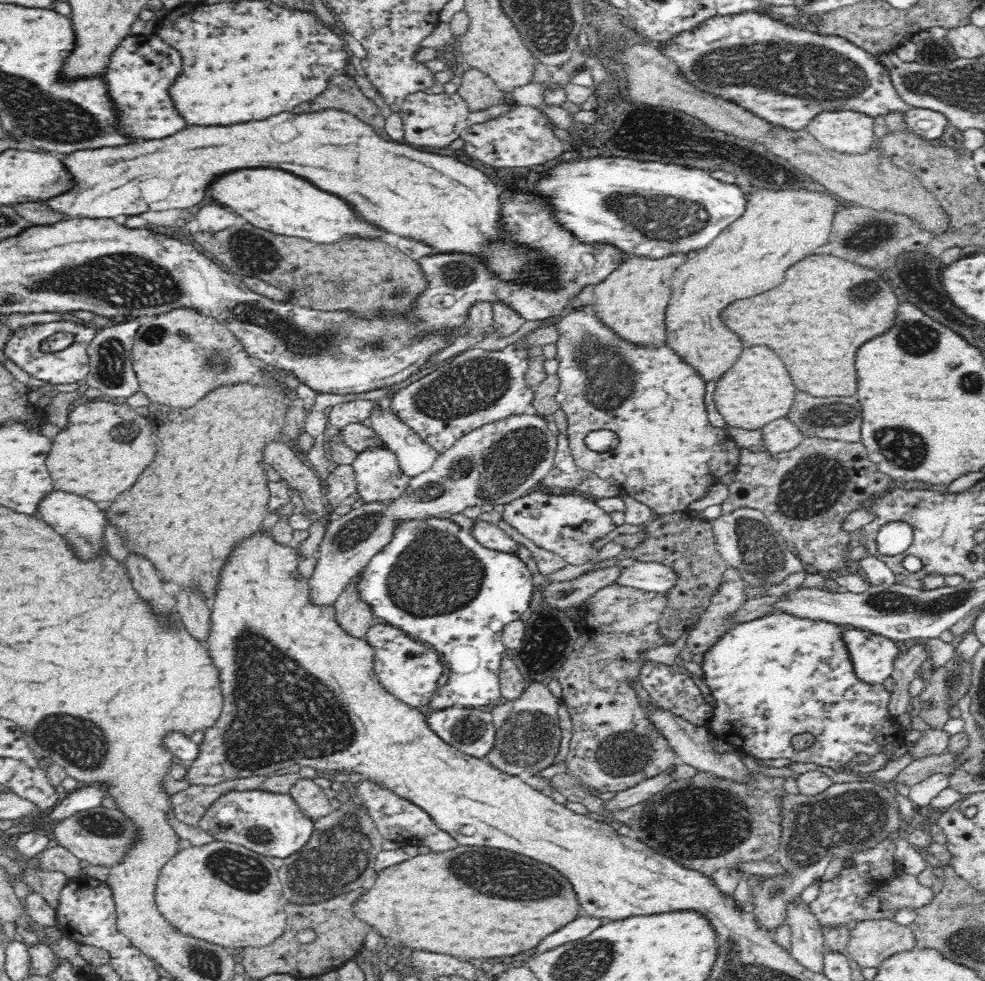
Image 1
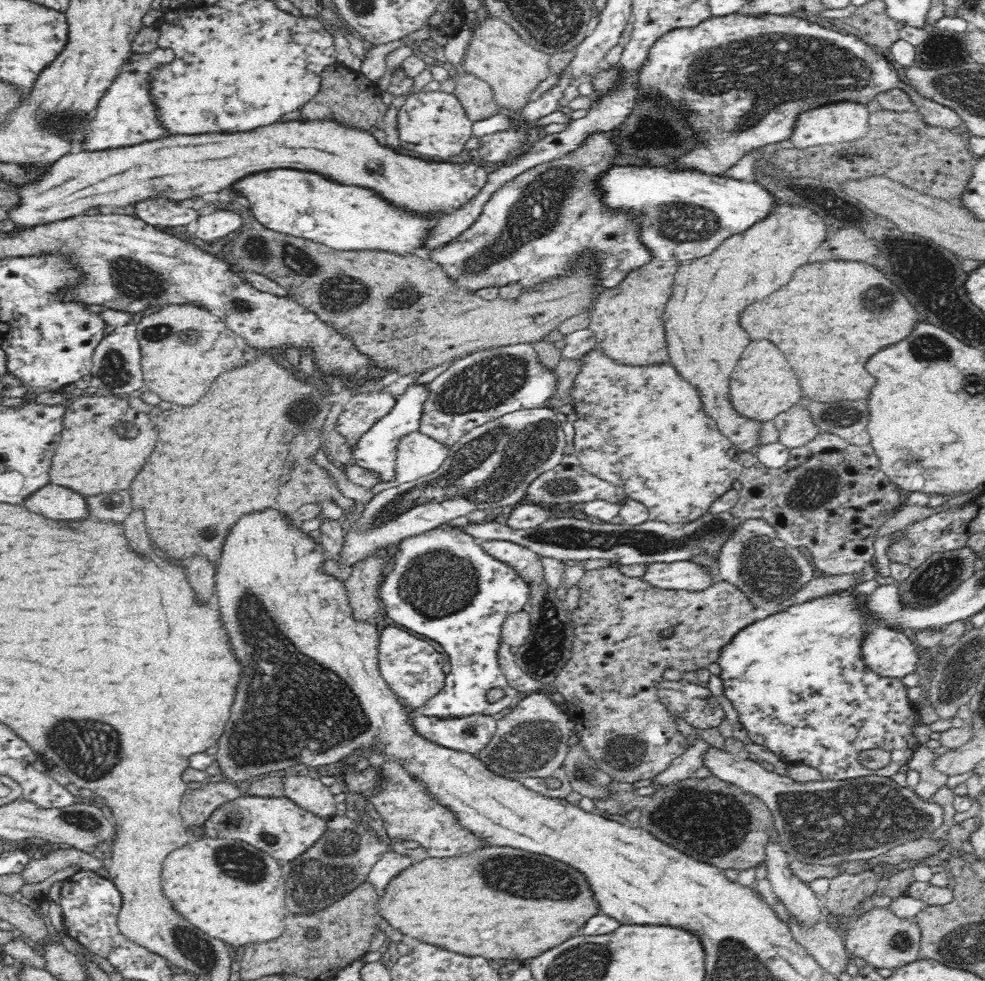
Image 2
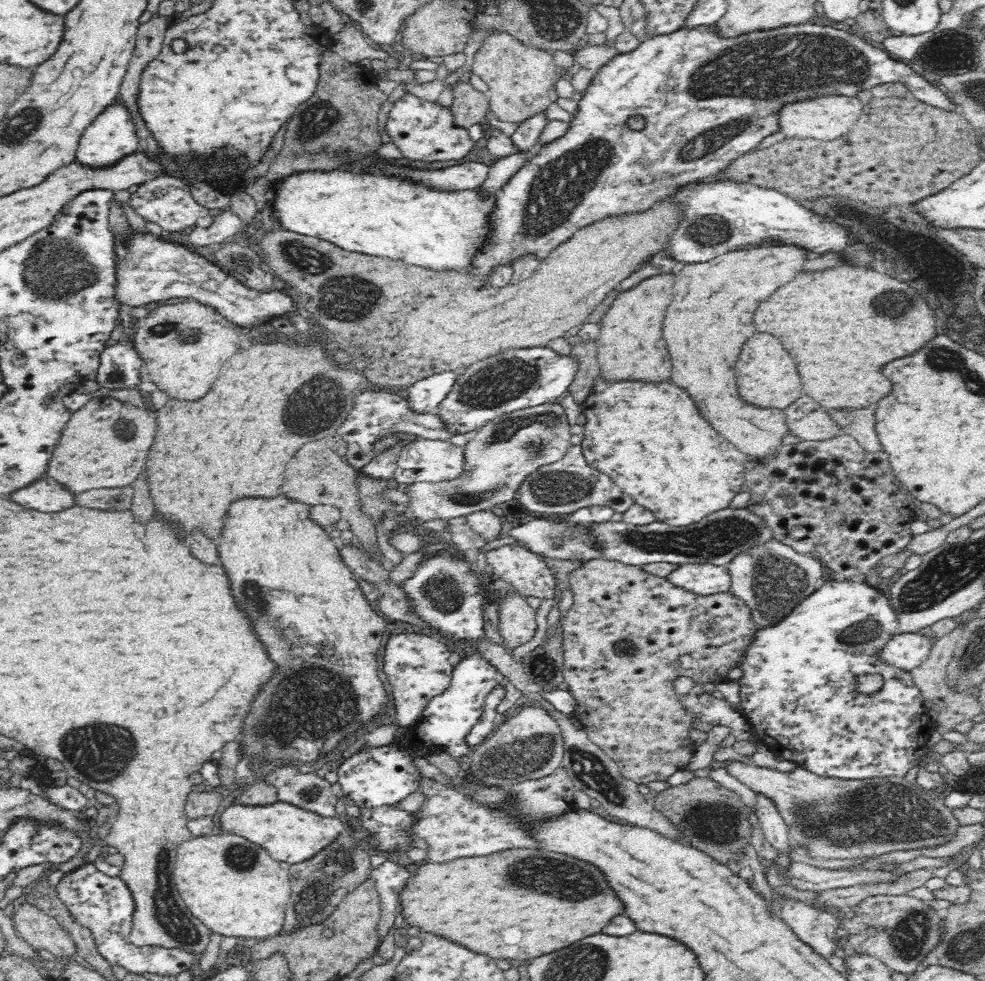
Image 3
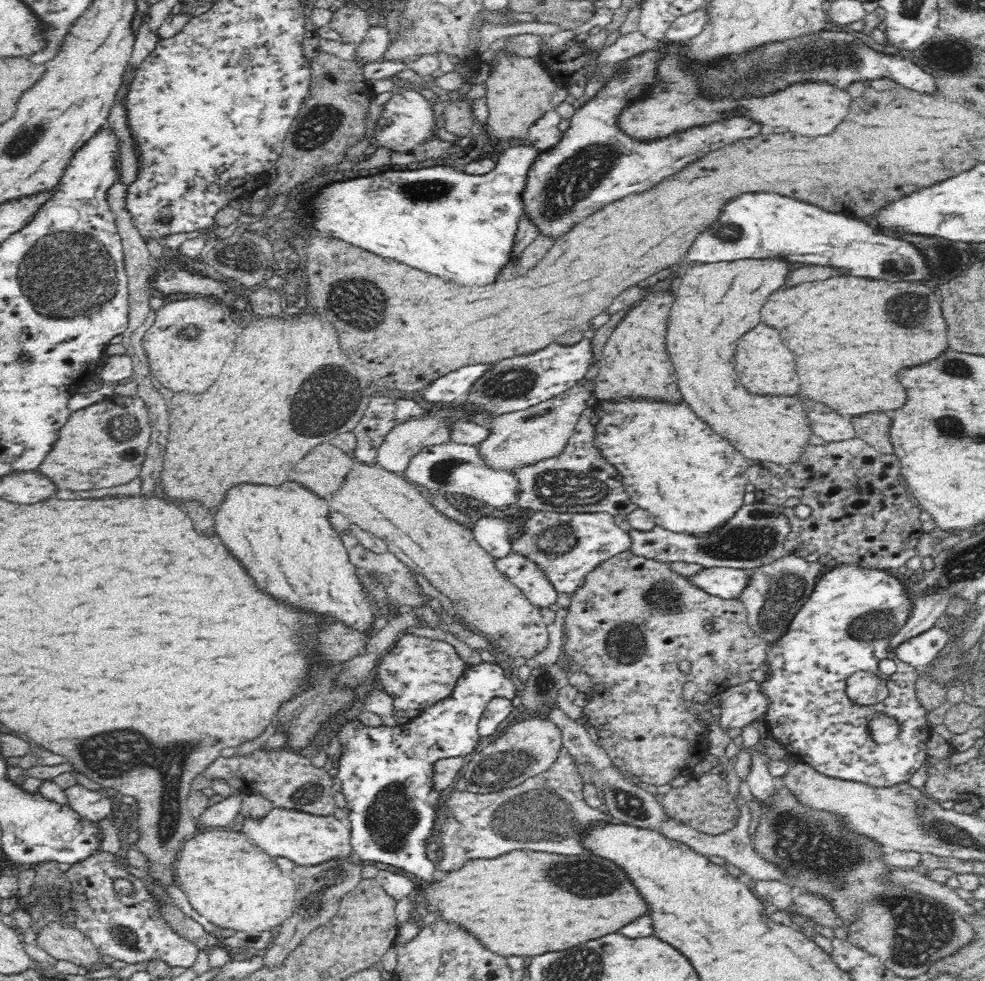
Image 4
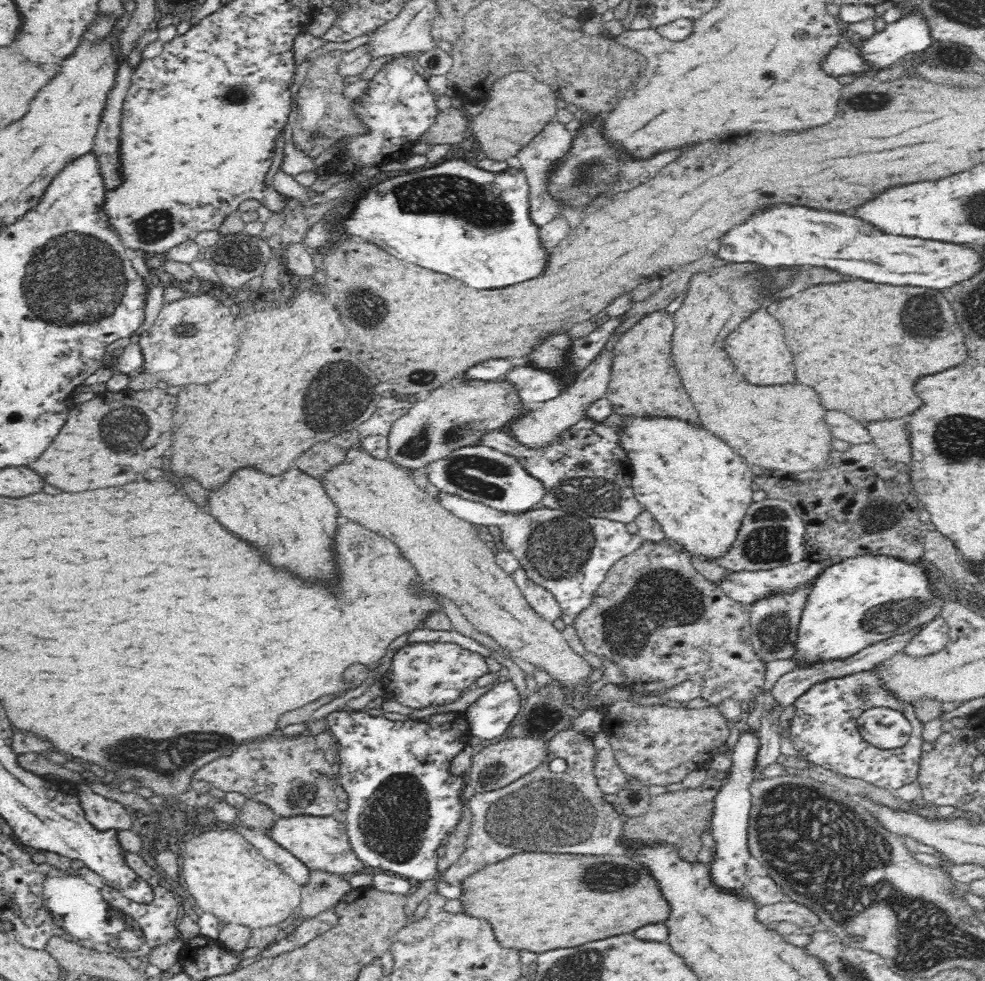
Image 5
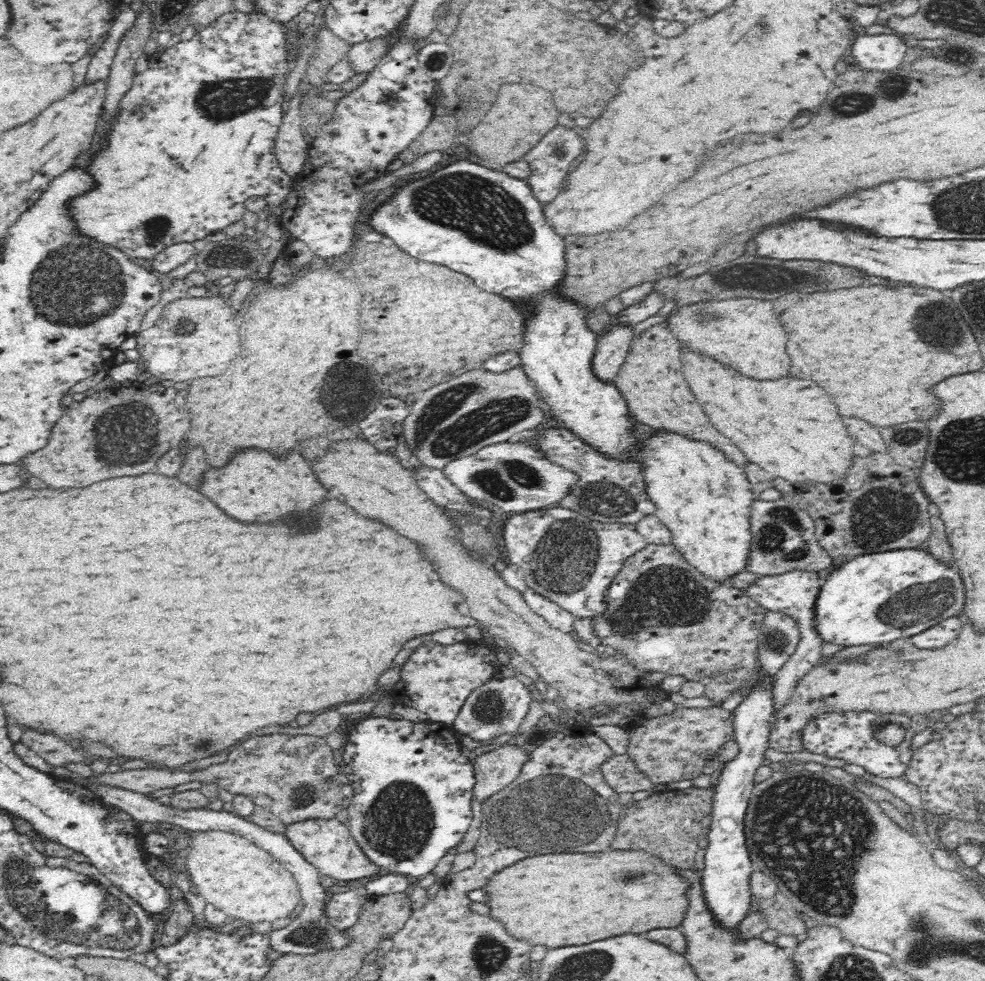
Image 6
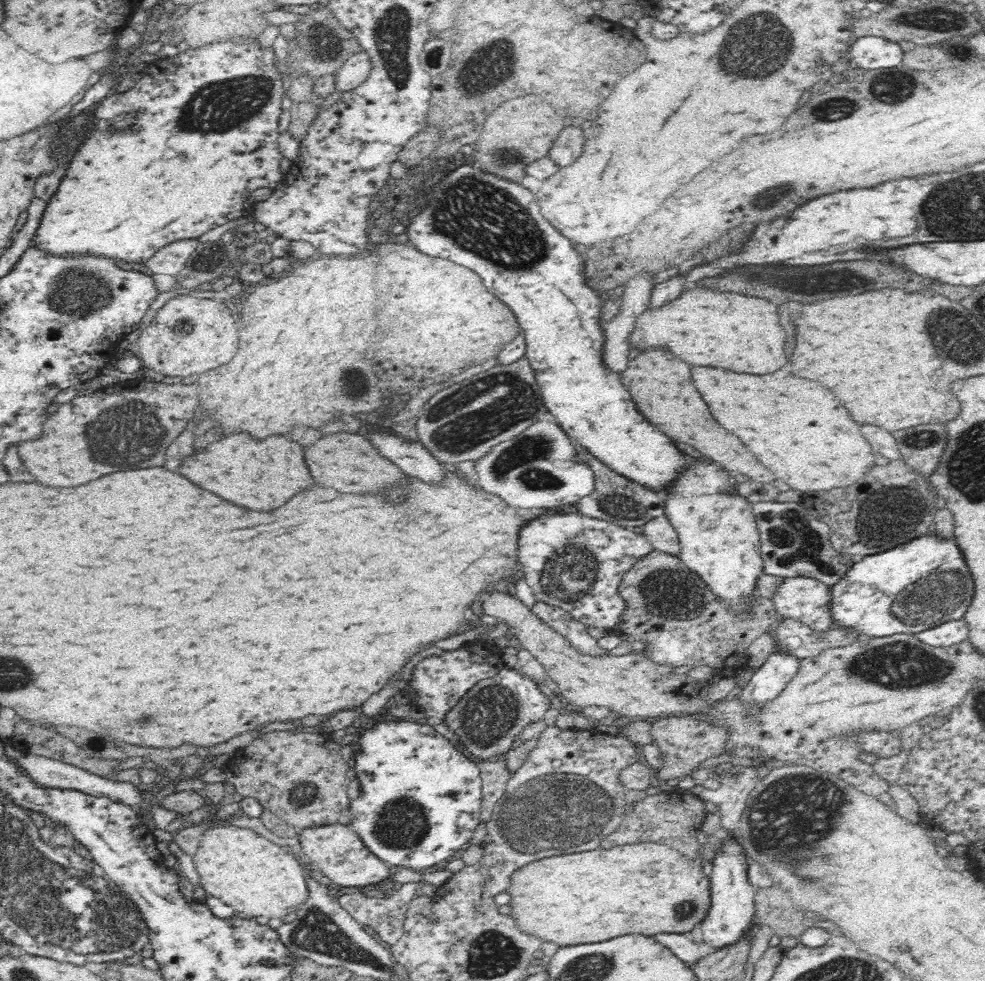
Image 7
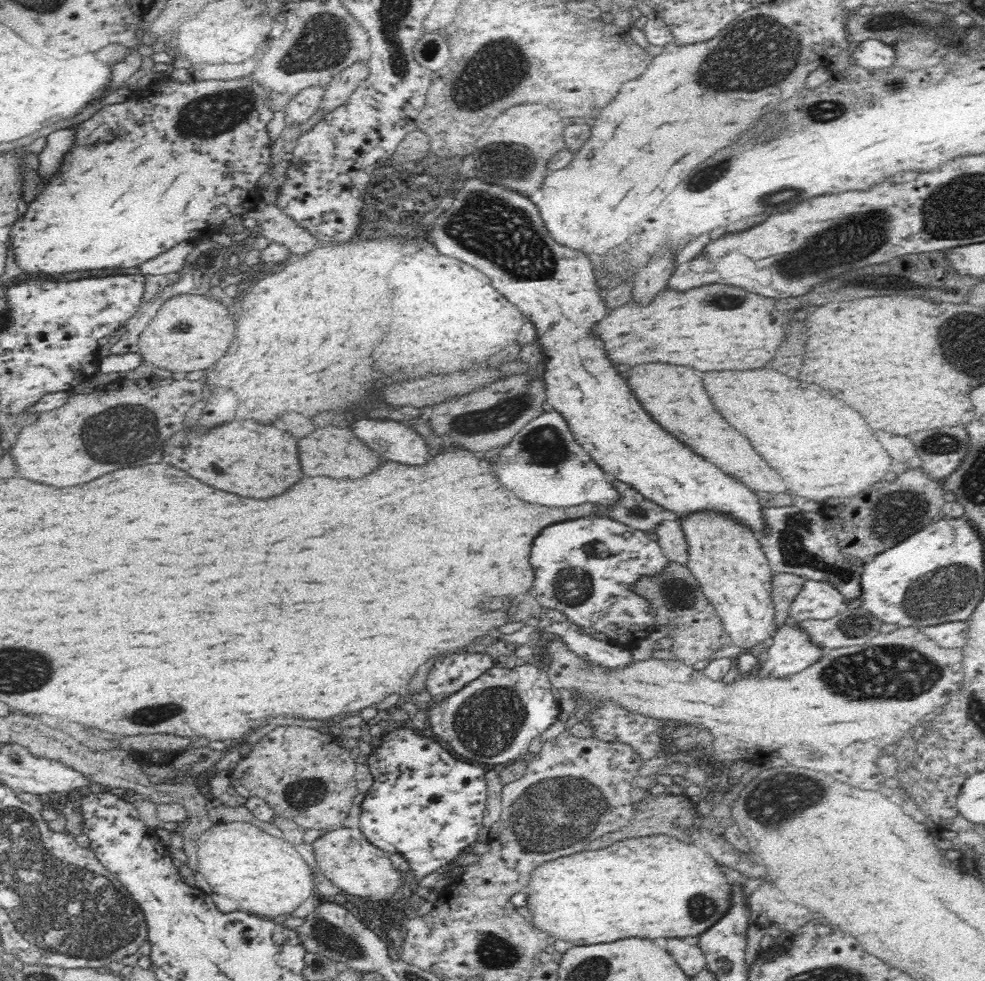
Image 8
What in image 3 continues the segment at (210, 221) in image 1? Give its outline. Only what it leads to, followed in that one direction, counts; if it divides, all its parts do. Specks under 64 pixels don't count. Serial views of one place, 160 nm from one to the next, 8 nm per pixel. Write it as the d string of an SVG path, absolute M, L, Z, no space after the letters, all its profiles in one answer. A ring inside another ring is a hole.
M228 210L216 215L208 228L192 228L188 233L188 244L190 246L220 246L226 239L238 235L244 227L238 216Z

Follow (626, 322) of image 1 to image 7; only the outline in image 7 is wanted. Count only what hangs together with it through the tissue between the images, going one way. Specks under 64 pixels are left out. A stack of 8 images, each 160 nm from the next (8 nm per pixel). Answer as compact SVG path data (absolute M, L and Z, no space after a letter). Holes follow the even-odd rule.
M648 350L648 352L644 352L644 356L636 355L632 364L628 363L626 372L622 371L619 375L624 380L624 384L628 384L628 390L634 394L632 398L636 400L636 406L640 408L640 412L644 412L644 416L648 416L648 420L652 420L652 424L656 424L658 428L664 428L664 432L668 432L668 436L672 436L674 440L678 440L682 444L696 446L710 460L724 464L722 468L730 470L730 473L744 474L750 478L750 482L768 484L766 478L760 478L762 472L766 472L766 468L760 462L756 462L752 452L742 444L742 440L738 436L724 430L714 420L708 404L702 400L700 392L696 390L694 380L688 378L690 376L688 364L684 364L682 360L678 360L674 356L668 356L668 352ZM670 364L672 364L672 368L670 368ZM716 430L720 432L718 440L710 438L710 434ZM756 466L758 466L758 472L756 472Z

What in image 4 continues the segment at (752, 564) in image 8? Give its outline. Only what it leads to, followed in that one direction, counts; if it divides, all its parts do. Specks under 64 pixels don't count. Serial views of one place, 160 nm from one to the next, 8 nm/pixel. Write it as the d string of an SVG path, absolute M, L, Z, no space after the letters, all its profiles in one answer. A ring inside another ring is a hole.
M598 400L594 411L599 418L596 445L622 473L630 498L654 517L657 526L670 532L704 538L722 528L744 506L746 484L750 480L747 476L751 467L748 459L732 448L728 440L710 432L710 428L686 404L614 404L613 401Z

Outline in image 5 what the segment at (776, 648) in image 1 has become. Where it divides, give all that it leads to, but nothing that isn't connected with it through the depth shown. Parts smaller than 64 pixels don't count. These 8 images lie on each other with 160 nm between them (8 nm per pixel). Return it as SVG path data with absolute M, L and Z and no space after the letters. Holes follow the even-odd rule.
M862 554L825 566L822 574L809 587L798 628L798 654L792 658L802 659L802 664L798 667L818 659L844 658L871 644L923 627L938 618L946 604L946 600L938 596L930 586L932 582L926 576L924 566L918 561L909 561L902 557ZM865 671L816 684L794 704L797 712L789 729L789 738L803 759L891 791L916 781L920 758L927 748L922 740L924 724L917 720L912 704L906 704L892 696L886 688L882 689L877 674ZM872 708L890 708L904 714L911 725L909 742L886 751L864 740L857 721L866 710Z

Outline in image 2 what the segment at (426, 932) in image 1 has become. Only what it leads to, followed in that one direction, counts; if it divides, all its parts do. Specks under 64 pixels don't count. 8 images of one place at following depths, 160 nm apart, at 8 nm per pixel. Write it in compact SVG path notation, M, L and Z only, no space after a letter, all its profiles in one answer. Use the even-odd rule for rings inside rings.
M492 846L484 848L484 852L472 852L468 856L454 856L448 860L426 857L422 862L414 864L396 880L392 880L390 888L386 888L378 902L378 914L386 920L386 924L404 932L409 941L440 944L445 949L468 956L519 962L536 958L574 937L592 916L600 914L600 904L594 900L588 878L580 869L576 872L576 867L566 861L524 852L520 848Z

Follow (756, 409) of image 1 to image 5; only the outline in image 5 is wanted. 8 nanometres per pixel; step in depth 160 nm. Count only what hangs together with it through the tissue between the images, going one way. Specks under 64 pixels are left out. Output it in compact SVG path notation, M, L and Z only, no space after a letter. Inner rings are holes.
M760 306L754 310L744 322L738 324L738 330L734 330L730 336L722 342L724 350L728 352L730 360L738 368L746 368L744 374L754 374L754 384L786 384L794 382L794 364L792 356L784 344L784 330L778 324L776 318L768 314L766 306Z

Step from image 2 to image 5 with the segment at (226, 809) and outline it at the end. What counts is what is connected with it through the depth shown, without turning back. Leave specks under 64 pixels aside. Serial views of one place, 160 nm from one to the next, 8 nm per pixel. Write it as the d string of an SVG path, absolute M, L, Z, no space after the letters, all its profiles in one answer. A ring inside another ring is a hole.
M292 816L290 819L278 818L270 829L269 836L302 860L308 868L344 877L364 872L365 864L358 859L347 836L345 824L330 816Z

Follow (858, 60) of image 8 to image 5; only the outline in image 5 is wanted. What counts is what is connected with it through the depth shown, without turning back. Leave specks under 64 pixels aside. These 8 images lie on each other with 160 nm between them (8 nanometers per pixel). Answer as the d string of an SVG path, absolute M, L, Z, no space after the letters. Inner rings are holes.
M917 9L914 15L886 24L882 31L875 32L859 44L858 49L861 58L870 67L886 70L892 64L928 48L933 41L928 25Z

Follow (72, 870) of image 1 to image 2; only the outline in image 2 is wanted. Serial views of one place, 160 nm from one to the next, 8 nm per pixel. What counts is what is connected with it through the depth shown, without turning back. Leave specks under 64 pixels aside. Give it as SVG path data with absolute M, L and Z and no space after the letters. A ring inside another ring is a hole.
M55 847L44 855L32 857L20 873L25 884L38 884L66 866L76 866L79 871L96 871L98 868L108 867L109 864L110 861L106 861L106 859L100 860L100 858L92 856L92 852L74 847Z

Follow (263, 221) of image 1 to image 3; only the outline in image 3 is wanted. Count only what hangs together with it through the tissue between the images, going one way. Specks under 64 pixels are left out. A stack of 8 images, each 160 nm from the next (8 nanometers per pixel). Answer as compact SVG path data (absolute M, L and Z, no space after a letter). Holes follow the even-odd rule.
M340 170L298 172L276 185L274 211L286 231L330 241L346 251L400 260L428 271L468 272L473 268L476 254L482 254L486 242L495 234L492 219L497 208L497 192L484 195L480 186L471 189L436 189L426 186L424 182L402 180L398 176L350 174Z

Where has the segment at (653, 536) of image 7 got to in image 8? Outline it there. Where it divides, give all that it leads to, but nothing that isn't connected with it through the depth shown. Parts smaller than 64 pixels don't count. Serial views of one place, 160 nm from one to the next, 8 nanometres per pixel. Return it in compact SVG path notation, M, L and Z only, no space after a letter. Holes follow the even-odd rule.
M677 519L665 520L656 528L654 537L669 561L682 565L688 564L688 541Z

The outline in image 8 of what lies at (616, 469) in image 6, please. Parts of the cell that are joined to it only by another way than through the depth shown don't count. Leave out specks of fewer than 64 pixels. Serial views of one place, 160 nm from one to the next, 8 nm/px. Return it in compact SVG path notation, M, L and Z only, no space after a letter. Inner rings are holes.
M613 480L613 484L622 493L622 500L616 506L607 508L604 516L653 535L665 520L677 518L673 512L654 504L628 484L616 480Z

